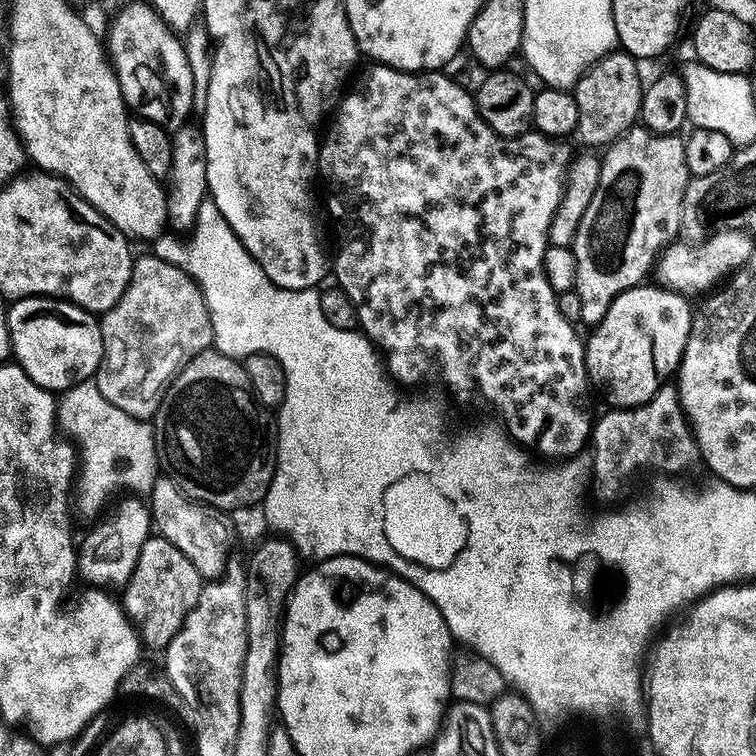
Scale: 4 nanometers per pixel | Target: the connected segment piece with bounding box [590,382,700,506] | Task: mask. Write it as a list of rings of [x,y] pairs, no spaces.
[[[672,382],[665,383],[664,387],[650,398],[650,402],[640,404],[636,408],[617,408],[608,410],[604,417],[595,421],[590,437],[590,492],[608,506],[616,506],[624,496],[628,483],[639,472],[684,472],[692,463],[697,463],[700,448],[696,445],[696,434],[684,407],[680,405],[680,393],[677,385]]]

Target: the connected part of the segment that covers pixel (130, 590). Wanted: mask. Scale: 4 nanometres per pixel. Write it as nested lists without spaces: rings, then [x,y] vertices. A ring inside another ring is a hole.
[[[153,534],[146,542],[142,542],[138,566],[134,566],[134,574],[130,574],[127,584],[122,588],[122,603],[147,647],[149,644],[157,650],[167,648],[174,634],[178,634],[182,622],[186,622],[186,614],[194,610],[198,594],[202,594],[205,583],[205,577],[194,570],[194,562],[190,562],[190,558],[186,558],[186,554],[182,554],[174,542],[159,534]]]

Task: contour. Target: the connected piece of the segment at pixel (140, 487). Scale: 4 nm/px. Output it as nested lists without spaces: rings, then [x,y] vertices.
[[[94,382],[67,388],[56,405],[56,418],[59,427],[79,448],[79,507],[81,504],[88,512],[98,511],[104,503],[109,503],[108,495],[115,490],[116,484],[129,484],[132,487],[129,489],[136,494],[151,493],[158,475],[158,461],[156,433],[149,421],[134,418],[126,414],[126,410],[118,410],[118,406],[109,402]]]

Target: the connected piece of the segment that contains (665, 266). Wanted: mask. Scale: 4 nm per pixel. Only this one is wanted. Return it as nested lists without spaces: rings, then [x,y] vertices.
[[[717,232],[703,244],[695,246],[687,242],[673,242],[659,257],[654,268],[654,276],[660,279],[657,281],[663,287],[669,288],[672,292],[693,294],[692,292],[705,291],[704,293],[707,293],[715,289],[725,278],[739,272],[750,258],[752,251],[754,244],[744,232]]]

